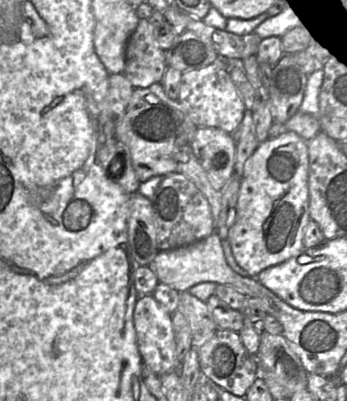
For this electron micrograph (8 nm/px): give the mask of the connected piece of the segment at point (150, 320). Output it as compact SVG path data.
M152 294L138 295L133 311L133 324L143 364L146 364L158 376L179 371L181 362L177 358L171 314L164 309Z

